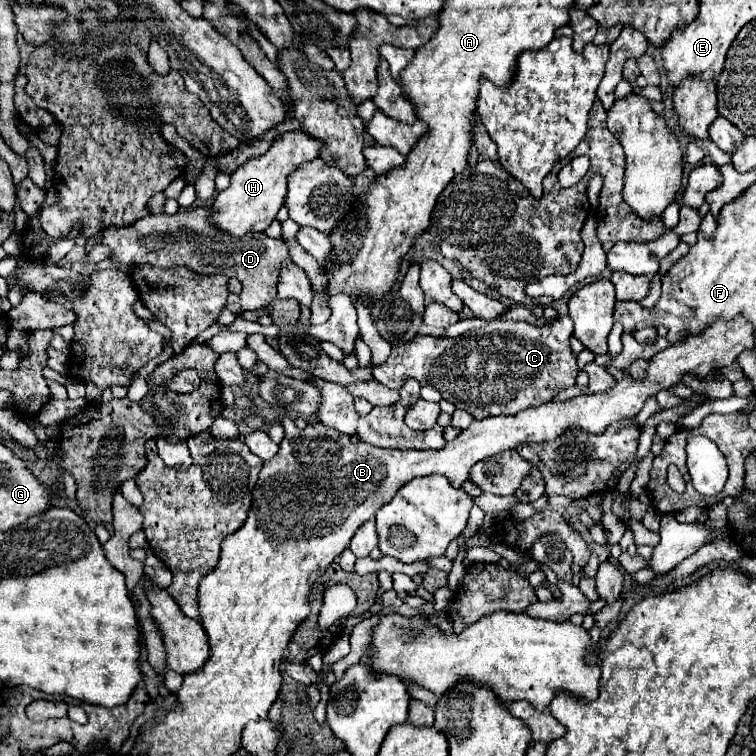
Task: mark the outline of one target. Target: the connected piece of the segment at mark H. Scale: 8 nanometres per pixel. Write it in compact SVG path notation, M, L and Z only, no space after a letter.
M304 130L284 132L274 138L270 150L258 158L250 158L246 164L242 164L236 172L232 172L232 184L230 188L218 192L214 204L212 204L212 222L234 236L244 236L248 232L264 232L270 222L276 218L280 206L286 200L288 192L288 176L298 170L302 164L312 162L320 156L320 148L324 144L306 134Z

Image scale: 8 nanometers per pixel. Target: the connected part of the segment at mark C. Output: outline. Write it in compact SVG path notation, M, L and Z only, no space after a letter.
M492 320L492 322L488 322L484 328L480 328L480 334L478 334L478 328L476 328L476 330L464 332L464 334L458 336L458 338L416 336L416 338L410 340L410 342L398 342L398 344L394 344L394 346L392 346L392 354L388 356L388 360L386 360L384 364L380 364L380 366L374 366L374 376L376 376L382 384L386 384L388 388L394 388L394 390L400 388L400 382L402 382L404 378L416 378L422 386L432 386L432 388L436 388L436 390L442 394L444 400L452 402L458 410L470 412L476 420L488 418L488 416L496 416L496 414L508 414L508 416L510 416L510 414L518 414L520 410L526 410L526 408L530 408L530 406L540 406L540 404L544 404L544 402L550 402L560 390L566 390L566 388L570 388L570 386L576 384L578 364L576 364L576 356L572 354L572 348L570 348L570 342L568 342L570 334L572 334L572 322L570 322L570 320L566 320L566 322L554 322L554 324L548 324L548 326L532 326L532 324L528 324L528 322L516 322L516 320Z

